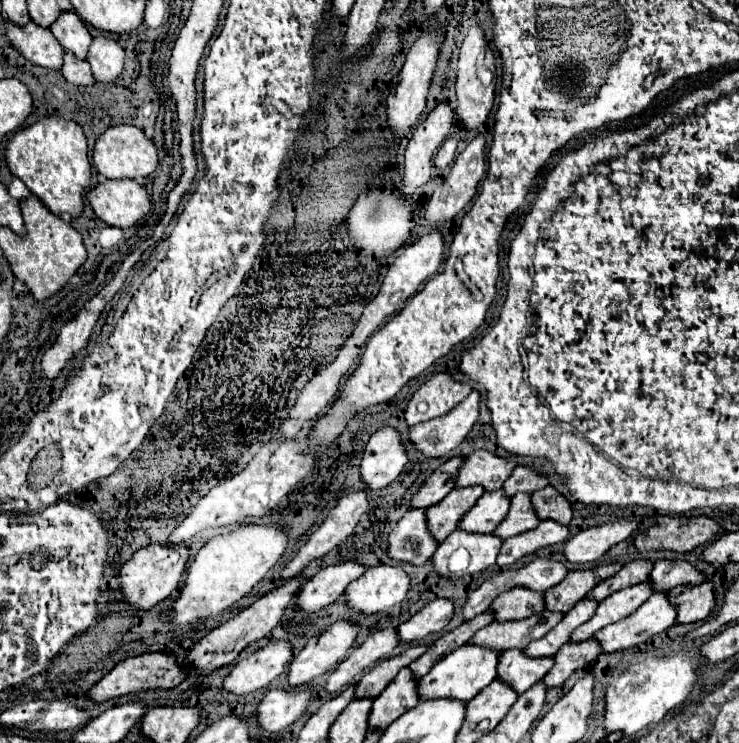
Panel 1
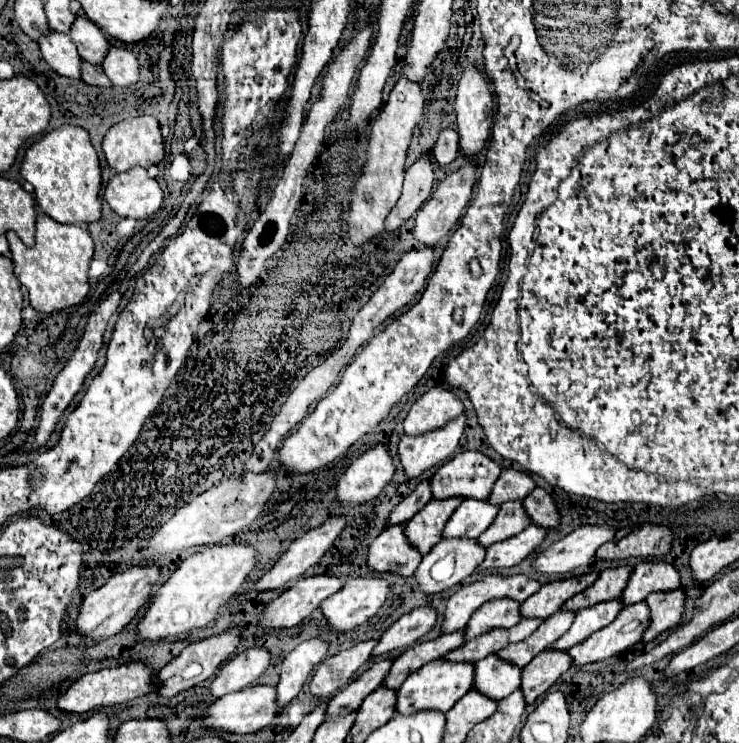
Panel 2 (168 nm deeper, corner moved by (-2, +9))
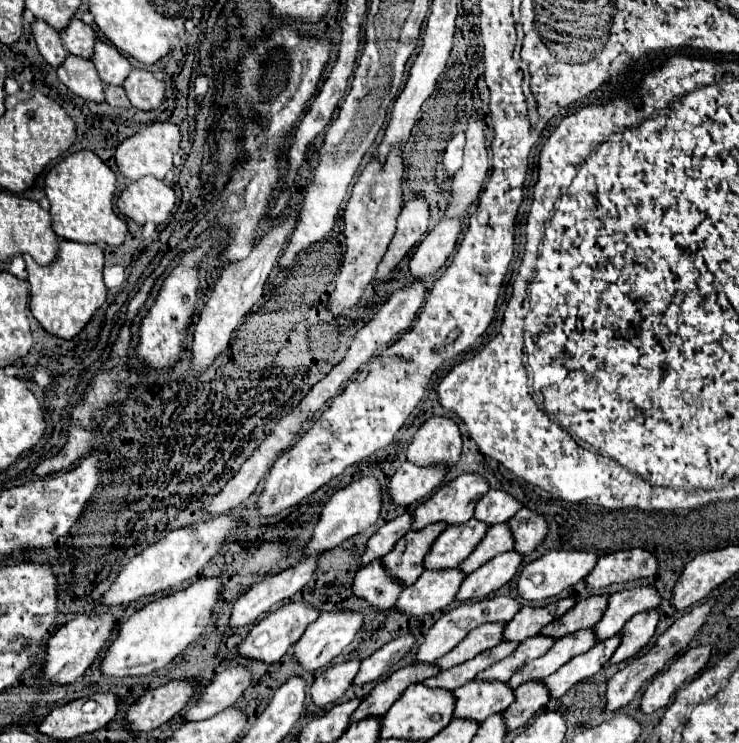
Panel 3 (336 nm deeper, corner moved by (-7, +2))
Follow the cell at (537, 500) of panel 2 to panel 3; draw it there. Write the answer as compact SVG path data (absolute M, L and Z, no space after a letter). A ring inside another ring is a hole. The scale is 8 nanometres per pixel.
M521 508L509 522L515 538L515 550L521 554L531 554L533 548L537 548L545 536L547 536L547 520L543 514L531 510L531 508Z

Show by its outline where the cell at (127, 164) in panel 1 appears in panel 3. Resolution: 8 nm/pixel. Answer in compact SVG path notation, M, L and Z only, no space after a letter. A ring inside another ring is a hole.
M155 122L147 128L143 128L141 132L125 138L117 146L117 150L115 150L117 168L129 180L139 180L141 176L147 176L147 174L163 180L165 174L173 168L173 156L179 150L179 140L181 140L179 126L175 126L171 122Z

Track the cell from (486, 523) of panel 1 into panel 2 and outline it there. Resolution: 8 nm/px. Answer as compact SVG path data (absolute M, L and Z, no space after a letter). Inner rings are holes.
M462 501L444 527L444 539L478 539L478 535L496 519L496 513L498 507L488 501Z

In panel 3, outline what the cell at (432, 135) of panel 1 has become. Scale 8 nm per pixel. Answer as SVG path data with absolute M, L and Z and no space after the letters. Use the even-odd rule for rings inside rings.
M413 196L409 202L405 202L403 212L397 220L397 232L377 268L377 280L385 280L387 274L401 262L405 254L423 238L423 234L429 228L429 204L425 196Z

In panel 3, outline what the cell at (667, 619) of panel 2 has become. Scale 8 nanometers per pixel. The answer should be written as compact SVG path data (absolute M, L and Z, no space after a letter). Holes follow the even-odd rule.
M659 608L635 614L635 618L631 618L631 622L627 622L627 626L623 628L623 642L621 642L619 650L615 650L615 654L611 656L607 666L629 660L635 654L639 654L645 646L649 646L653 634L655 634L655 628L659 624L659 616L661 616Z

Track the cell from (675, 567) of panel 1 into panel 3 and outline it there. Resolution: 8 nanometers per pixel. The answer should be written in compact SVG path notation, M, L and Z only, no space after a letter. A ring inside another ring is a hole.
M635 586L621 590L609 598L607 612L595 626L599 630L599 640L611 638L623 630L623 626L633 618L633 614L657 608L661 604L661 594L655 586Z

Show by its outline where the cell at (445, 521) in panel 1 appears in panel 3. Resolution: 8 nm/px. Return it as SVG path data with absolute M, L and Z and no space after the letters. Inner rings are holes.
M443 522L431 524L423 530L409 530L395 548L383 558L391 576L399 578L405 586L411 586L423 574L423 560L431 550L435 538L445 530Z

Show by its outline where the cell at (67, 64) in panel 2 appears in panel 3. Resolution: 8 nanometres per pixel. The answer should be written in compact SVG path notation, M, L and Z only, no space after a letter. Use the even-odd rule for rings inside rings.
M69 54L57 68L57 78L77 96L93 102L103 102L103 82L95 74L95 66L91 60Z

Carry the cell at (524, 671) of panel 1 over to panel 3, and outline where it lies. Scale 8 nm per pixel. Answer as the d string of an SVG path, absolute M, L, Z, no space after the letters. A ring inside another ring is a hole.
M471 680L455 690L455 716L483 722L491 714L507 710L515 702L515 692L507 682Z

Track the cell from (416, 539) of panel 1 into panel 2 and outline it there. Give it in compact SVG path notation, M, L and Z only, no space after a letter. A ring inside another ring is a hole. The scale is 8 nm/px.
M392 525L384 529L368 547L368 567L376 573L400 573L402 577L410 577L418 567L422 555L410 547L404 525Z

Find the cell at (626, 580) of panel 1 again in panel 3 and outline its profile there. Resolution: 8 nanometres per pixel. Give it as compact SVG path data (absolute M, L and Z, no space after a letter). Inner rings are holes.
M599 594L599 596L589 596L585 600L579 600L567 614L563 614L561 618L547 624L541 630L541 634L561 638L561 636L573 634L581 628L595 626L603 618L603 614L607 610L607 602L609 602L609 594Z

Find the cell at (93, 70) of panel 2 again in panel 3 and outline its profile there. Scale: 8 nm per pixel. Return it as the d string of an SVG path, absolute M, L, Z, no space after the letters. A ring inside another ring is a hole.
M105 86L105 102L111 106L121 106L121 108L131 108L127 102L125 90L121 86Z

